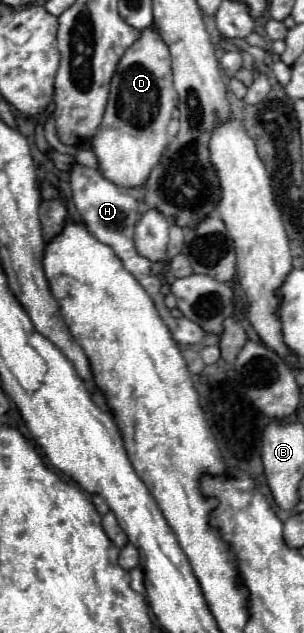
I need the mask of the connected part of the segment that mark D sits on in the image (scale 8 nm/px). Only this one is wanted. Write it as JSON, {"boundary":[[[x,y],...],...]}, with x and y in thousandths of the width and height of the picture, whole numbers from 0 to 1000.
{"boundary":[[[474,46],[461,62],[414,77],[414,84],[388,100],[388,109],[362,131],[362,153],[342,188],[316,204],[316,213],[303,216],[303,239],[316,242],[329,273],[388,295],[461,302],[467,292],[480,292],[480,280],[493,280],[493,270],[507,267],[507,261],[520,261],[533,242],[546,239],[553,229],[546,201],[566,191],[566,175],[579,172],[579,166],[586,166],[586,147],[566,134],[553,74],[507,46]]]}

